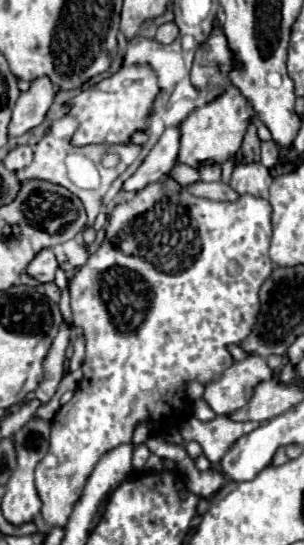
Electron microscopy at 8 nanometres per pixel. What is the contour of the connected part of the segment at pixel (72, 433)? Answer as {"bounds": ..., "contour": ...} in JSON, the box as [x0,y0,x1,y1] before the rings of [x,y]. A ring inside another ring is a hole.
{"bounds":[36,176,272,526],"contour":[[[164,176],[164,182],[158,180],[154,184],[148,184],[146,188],[142,188],[140,192],[136,192],[136,196],[126,202],[120,204],[112,210],[112,214],[108,216],[108,226],[106,226],[106,236],[102,240],[102,244],[98,246],[98,250],[94,254],[90,254],[88,262],[84,266],[80,266],[80,270],[70,278],[68,290],[70,290],[70,306],[72,306],[72,314],[74,314],[74,326],[82,328],[84,332],[84,340],[86,340],[86,356],[84,356],[84,364],[82,364],[82,372],[84,378],[78,384],[76,396],[60,408],[60,412],[56,414],[56,422],[52,422],[52,432],[50,432],[50,448],[48,454],[38,462],[36,466],[36,490],[38,496],[42,500],[42,518],[46,520],[46,524],[52,526],[66,526],[68,516],[74,508],[74,504],[78,502],[84,484],[88,480],[88,476],[92,474],[94,466],[98,464],[100,456],[106,454],[108,450],[126,444],[132,440],[132,432],[134,426],[144,420],[148,422],[150,428],[166,428],[166,424],[170,422],[170,426],[180,424],[182,420],[186,420],[186,416],[182,418],[182,410],[188,412],[186,406],[186,382],[190,380],[198,380],[202,384],[216,380],[230,364],[232,364],[232,356],[228,354],[226,346],[228,344],[240,344],[252,330],[258,310],[260,310],[260,300],[258,300],[258,290],[262,286],[262,282],[268,278],[268,274],[272,272],[272,262],[268,258],[268,246],[270,246],[270,238],[272,238],[272,226],[270,226],[270,216],[272,216],[272,208],[266,200],[262,198],[254,198],[250,194],[240,196],[236,202],[212,202],[206,198],[196,198],[192,196],[184,186],[180,186],[174,178]],[[230,262],[236,264],[236,270],[230,270]]]}

